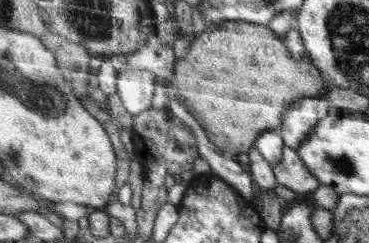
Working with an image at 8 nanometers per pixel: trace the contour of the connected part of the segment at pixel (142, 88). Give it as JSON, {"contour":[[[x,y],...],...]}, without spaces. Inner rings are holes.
{"contour":[[[145,69],[119,73],[116,92],[127,113],[135,115],[147,110],[155,98],[155,74]]]}

